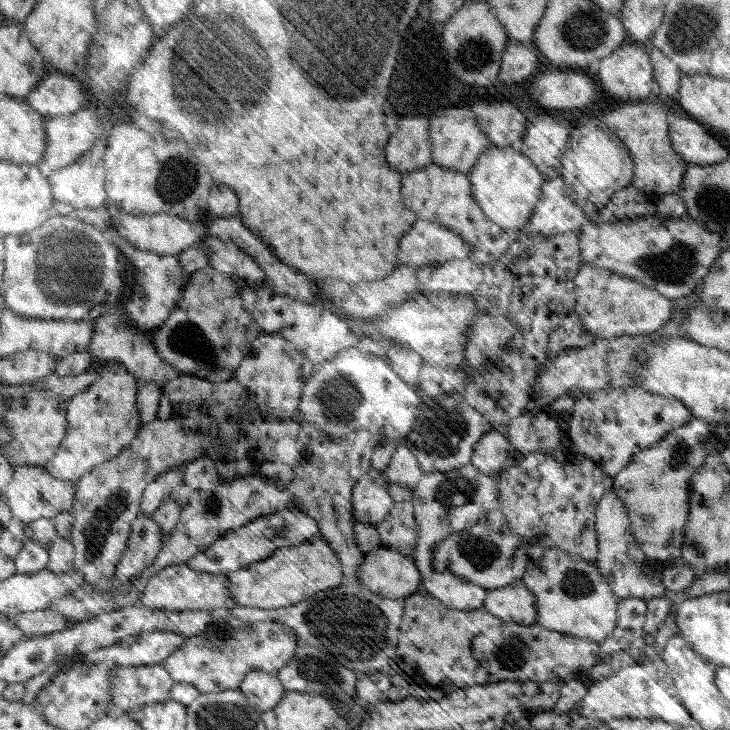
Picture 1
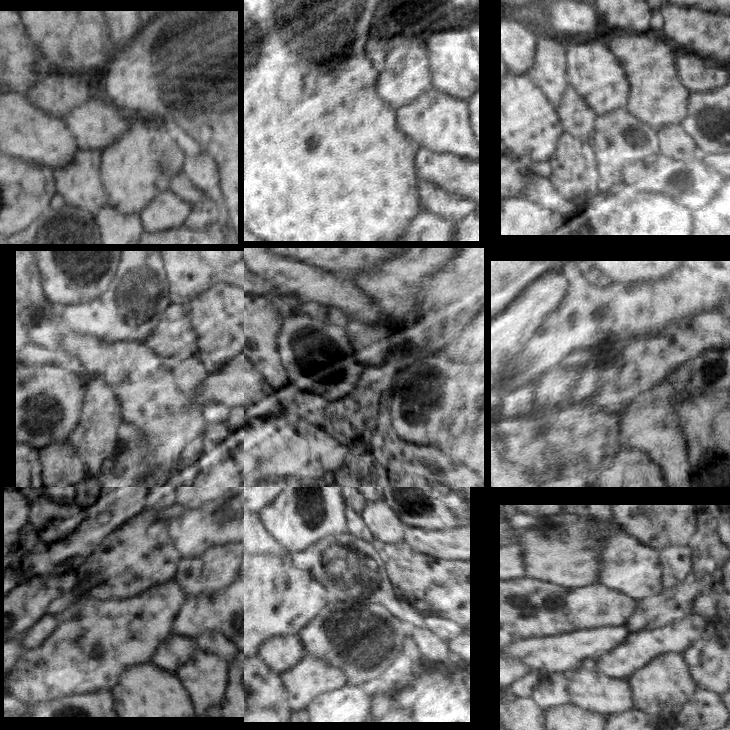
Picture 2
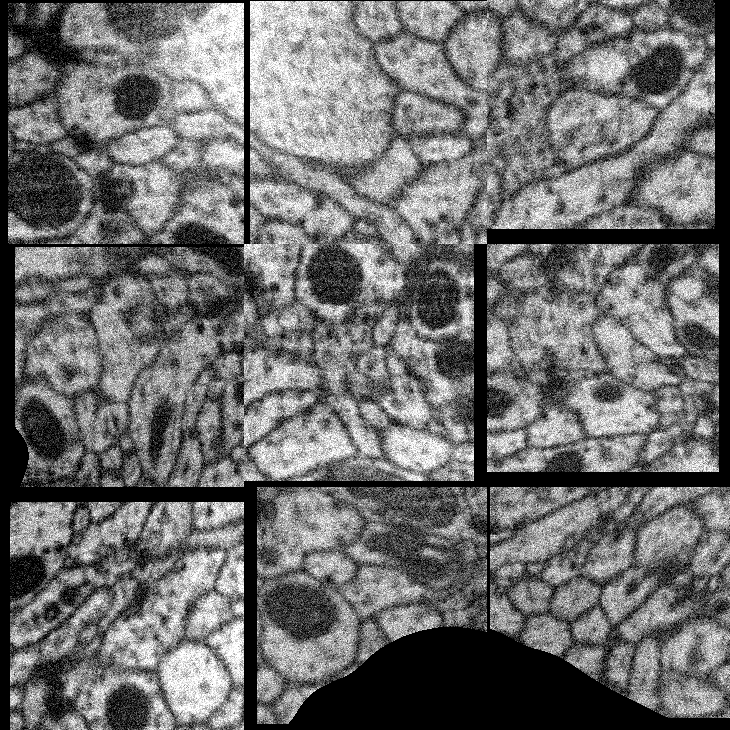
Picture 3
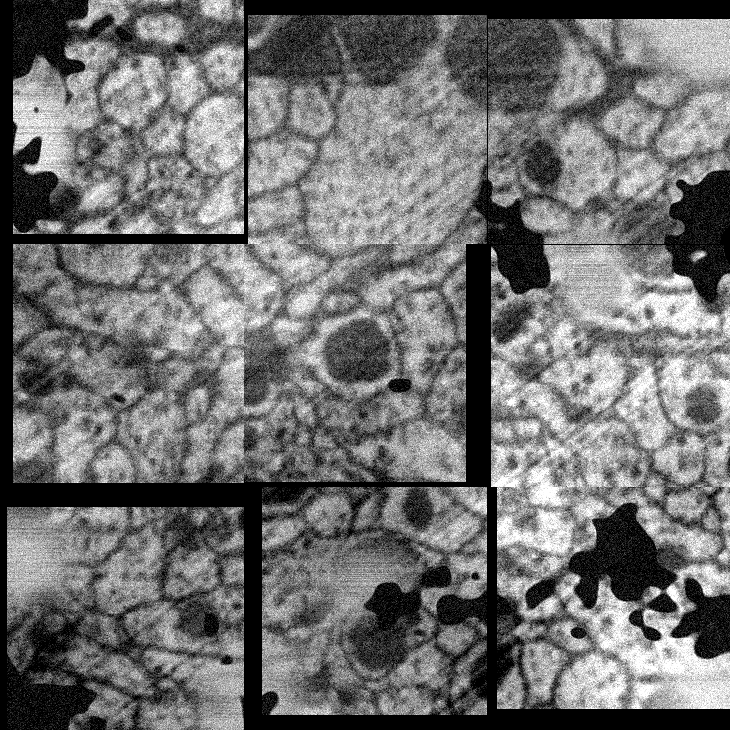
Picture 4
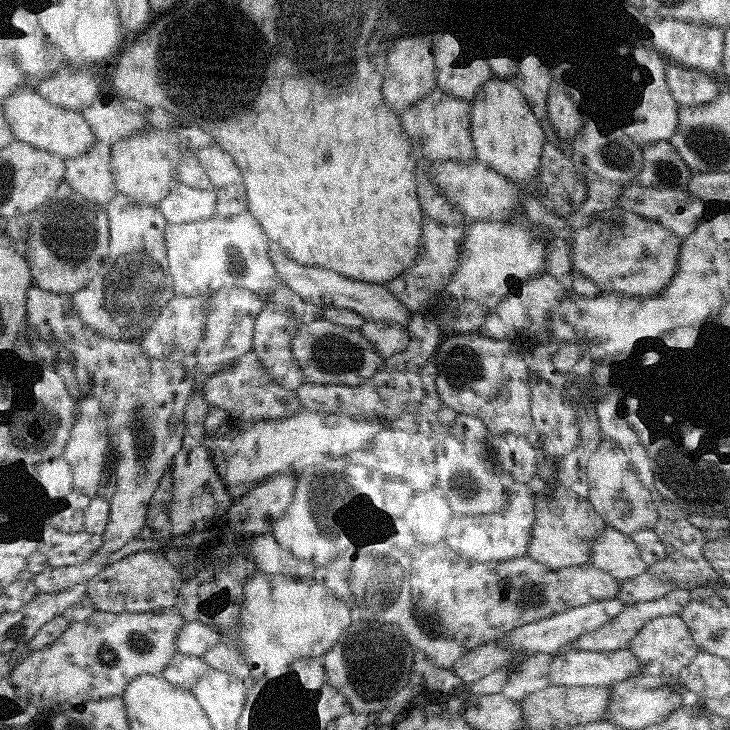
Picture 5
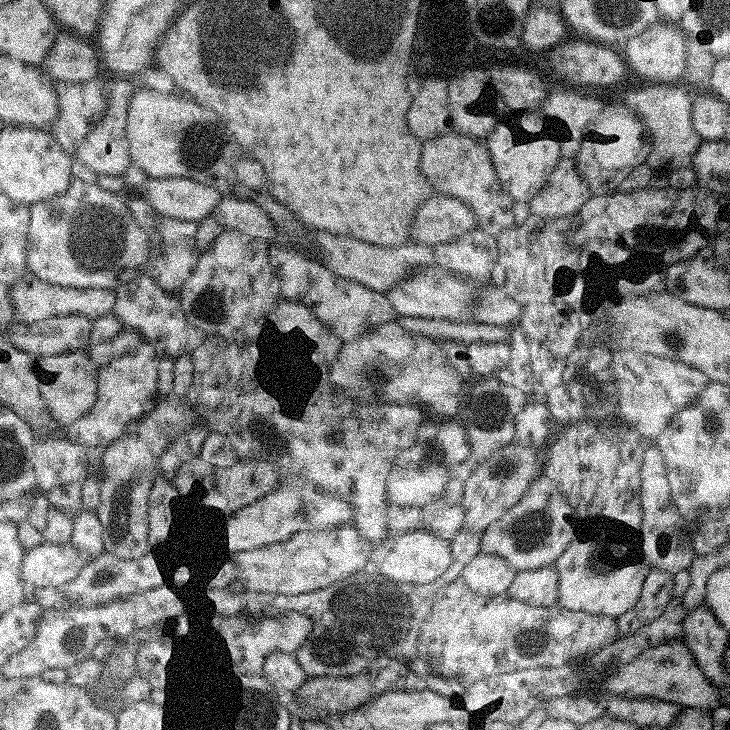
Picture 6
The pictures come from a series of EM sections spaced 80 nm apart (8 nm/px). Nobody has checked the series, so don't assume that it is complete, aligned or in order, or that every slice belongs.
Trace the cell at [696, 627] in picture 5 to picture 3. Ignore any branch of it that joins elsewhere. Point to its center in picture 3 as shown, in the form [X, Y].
[720, 511]

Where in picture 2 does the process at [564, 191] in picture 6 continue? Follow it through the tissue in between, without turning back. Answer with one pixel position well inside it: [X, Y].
[576, 116]

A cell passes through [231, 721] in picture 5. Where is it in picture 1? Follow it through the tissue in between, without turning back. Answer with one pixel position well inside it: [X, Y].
[165, 724]

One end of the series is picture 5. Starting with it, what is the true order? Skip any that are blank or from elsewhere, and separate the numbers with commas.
5, 2, 4, 3, 1, 6

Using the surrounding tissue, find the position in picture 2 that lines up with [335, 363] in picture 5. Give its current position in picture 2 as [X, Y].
[314, 366]

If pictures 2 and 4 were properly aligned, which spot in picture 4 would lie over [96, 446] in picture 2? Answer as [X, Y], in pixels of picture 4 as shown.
[649, 435]

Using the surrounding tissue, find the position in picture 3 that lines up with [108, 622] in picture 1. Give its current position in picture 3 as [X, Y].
[168, 552]

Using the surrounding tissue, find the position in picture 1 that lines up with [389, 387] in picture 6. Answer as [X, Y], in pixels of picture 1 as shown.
[350, 411]

